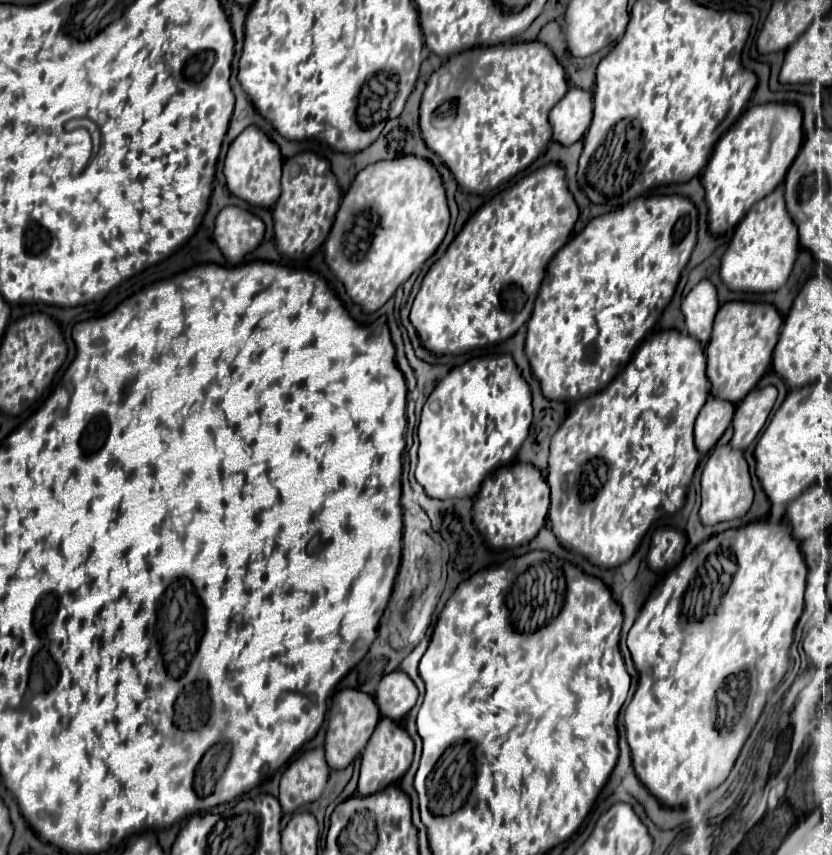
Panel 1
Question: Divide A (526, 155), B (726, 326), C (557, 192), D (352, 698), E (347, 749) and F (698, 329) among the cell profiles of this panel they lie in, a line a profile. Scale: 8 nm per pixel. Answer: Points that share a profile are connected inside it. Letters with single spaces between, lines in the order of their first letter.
A
B
C
D E
F

